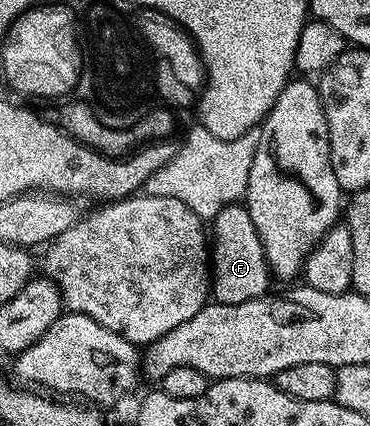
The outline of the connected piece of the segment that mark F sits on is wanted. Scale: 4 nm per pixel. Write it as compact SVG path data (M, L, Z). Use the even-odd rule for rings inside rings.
M242 204L228 205L211 225L211 295L221 305L262 297L273 283L261 237Z

